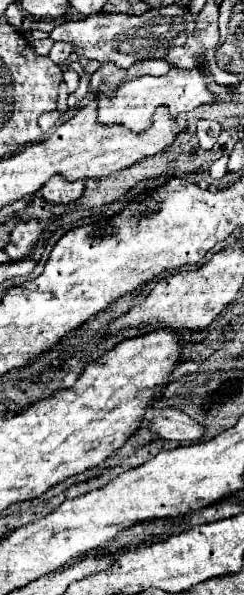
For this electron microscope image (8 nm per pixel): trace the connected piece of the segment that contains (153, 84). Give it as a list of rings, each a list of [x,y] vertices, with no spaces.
[[[172,68],[172,72],[164,76],[140,76],[130,80],[128,84],[120,84],[112,98],[98,100],[98,120],[104,124],[126,124],[132,132],[148,128],[152,122],[152,112],[156,106],[168,106],[172,116],[194,110],[202,104],[216,102],[216,94],[208,90],[208,76],[200,68],[180,70]]]

